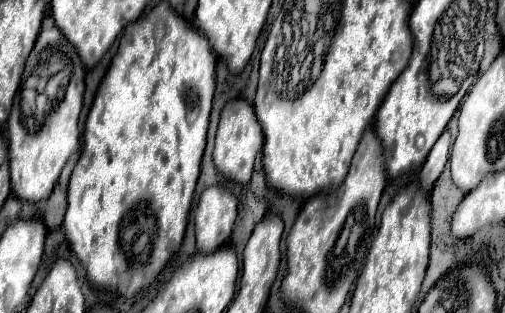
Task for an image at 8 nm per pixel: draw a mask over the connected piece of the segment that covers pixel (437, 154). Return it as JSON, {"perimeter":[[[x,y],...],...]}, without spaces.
{"perimeter":[[[446,129],[440,139],[436,141],[436,145],[432,147],[422,171],[420,171],[420,185],[424,191],[430,191],[434,187],[434,181],[440,177],[446,161],[448,161],[448,153],[450,153],[450,143],[452,143],[452,137],[450,137],[450,131]]]}

